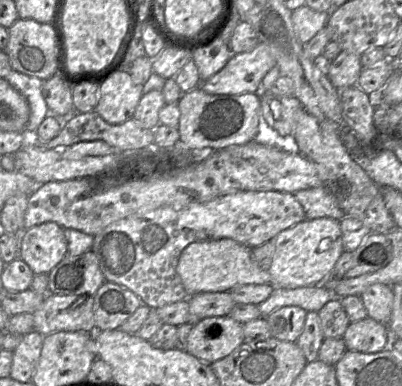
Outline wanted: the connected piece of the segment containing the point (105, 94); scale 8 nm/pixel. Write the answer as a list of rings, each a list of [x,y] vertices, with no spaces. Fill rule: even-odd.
[[[128,70],[115,72],[98,90],[95,111],[110,124],[121,124],[133,118],[136,107],[142,97],[143,85],[136,84]]]

